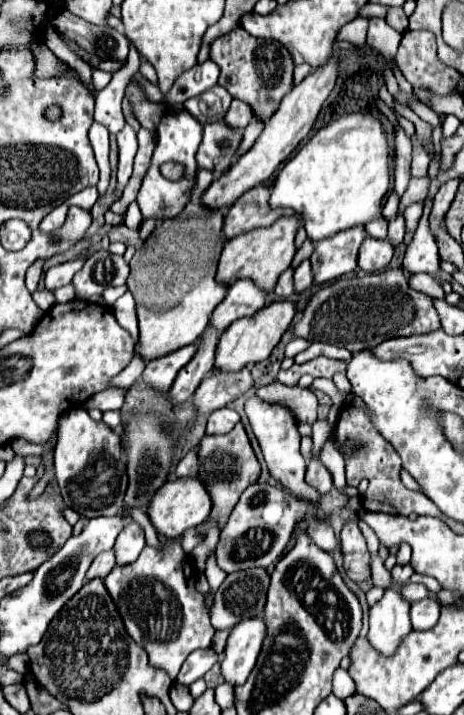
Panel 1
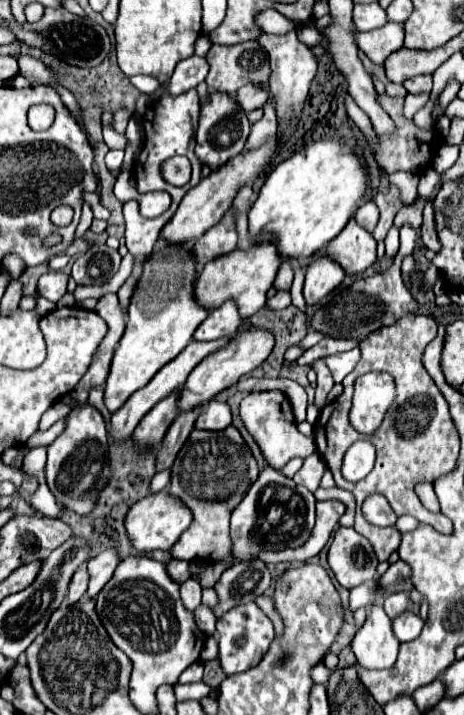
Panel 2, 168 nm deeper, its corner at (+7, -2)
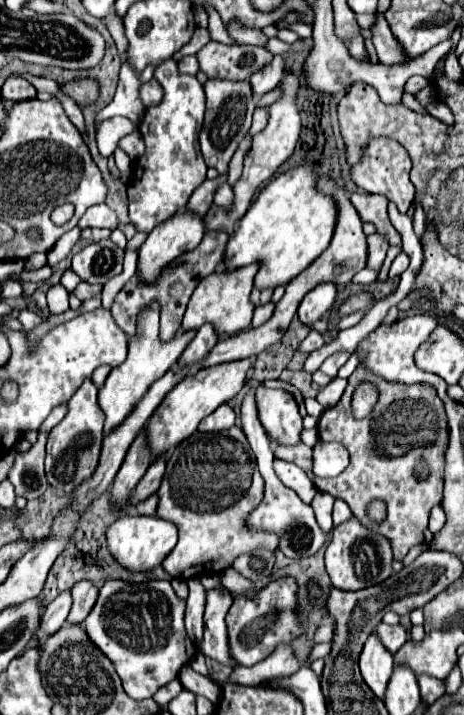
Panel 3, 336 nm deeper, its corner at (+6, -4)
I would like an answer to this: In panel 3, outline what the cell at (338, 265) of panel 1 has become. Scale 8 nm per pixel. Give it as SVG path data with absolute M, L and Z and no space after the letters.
M323 282L321 286L315 286L303 300L299 306L299 320L307 326L311 326L311 322L319 320L335 302L337 296L337 286L333 286L331 282Z

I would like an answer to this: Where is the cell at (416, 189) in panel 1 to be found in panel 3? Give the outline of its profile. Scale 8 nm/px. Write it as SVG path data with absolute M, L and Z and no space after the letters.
M371 234L367 238L367 244L369 244L369 260L367 260L367 266L371 268L381 268L383 260L385 260L385 254L389 250L389 242L385 242L385 238L381 238L381 234Z

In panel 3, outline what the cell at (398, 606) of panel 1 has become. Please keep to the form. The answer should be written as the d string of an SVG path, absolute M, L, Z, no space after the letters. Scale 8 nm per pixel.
M375 632L367 638L363 646L359 668L361 668L361 676L367 682L367 686L375 692L375 696L383 698L387 682L393 672L393 654L389 654L389 650L381 646L381 640L377 638Z

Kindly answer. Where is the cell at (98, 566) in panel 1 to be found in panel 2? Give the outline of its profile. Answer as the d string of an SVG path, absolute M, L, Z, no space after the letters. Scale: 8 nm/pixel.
M82 566L82 568L78 568L78 570L74 572L74 576L72 576L72 580L70 580L68 594L66 594L68 604L76 604L76 602L84 596L86 588L88 588L88 570Z

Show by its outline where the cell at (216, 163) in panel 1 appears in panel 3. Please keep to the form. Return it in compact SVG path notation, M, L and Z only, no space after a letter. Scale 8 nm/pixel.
M207 80L205 96L207 96L207 110L203 130L199 134L201 152L209 168L215 168L219 174L225 174L231 156L235 154L241 140L247 136L251 128L255 96L251 92L249 82L227 82L227 80Z

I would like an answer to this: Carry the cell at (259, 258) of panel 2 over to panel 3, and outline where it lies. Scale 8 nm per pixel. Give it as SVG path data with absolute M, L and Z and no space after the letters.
M257 262L237 268L237 270L217 270L209 276L205 276L199 286L195 288L185 318L183 318L183 330L191 330L191 328L199 328L203 322L211 322L215 326L215 330L221 334L237 334L243 328L251 326L251 318L253 318L253 302L249 298L251 290L253 290L253 278L257 274Z

